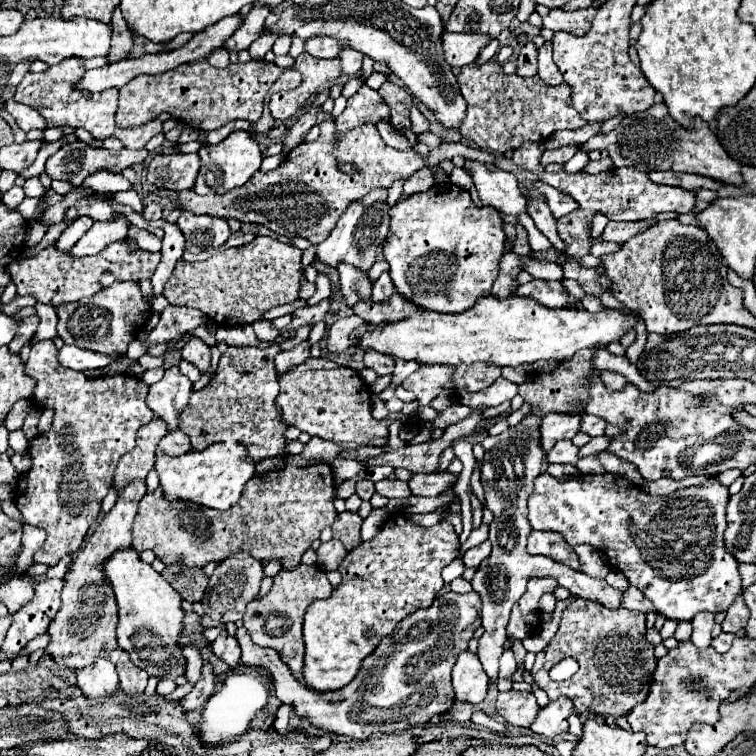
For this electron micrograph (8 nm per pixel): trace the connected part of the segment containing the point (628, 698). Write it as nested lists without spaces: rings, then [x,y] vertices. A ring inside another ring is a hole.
[[[577,598],[565,608],[561,626],[545,650],[547,662],[537,674],[533,674],[533,678],[551,700],[567,696],[577,714],[591,712],[595,716],[613,718],[629,714],[647,698],[653,684],[653,672],[657,668],[653,644],[645,640],[645,630],[645,614],[641,612],[627,608],[609,612],[607,608],[601,608],[601,604]],[[563,658],[575,658],[579,670],[573,680],[553,682],[549,678],[549,670]]]

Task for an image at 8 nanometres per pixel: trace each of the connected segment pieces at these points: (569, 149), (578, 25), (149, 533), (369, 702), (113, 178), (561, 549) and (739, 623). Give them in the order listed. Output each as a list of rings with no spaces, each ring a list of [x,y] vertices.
[[[563,146],[563,148],[557,148],[557,150],[545,150],[543,156],[539,158],[539,162],[543,166],[551,164],[551,162],[557,162],[557,164],[565,164],[573,158],[573,154],[577,152],[577,146]]]
[[[553,8],[545,18],[543,18],[543,28],[549,28],[553,32],[569,32],[575,36],[585,36],[591,28],[591,22],[595,18],[595,8],[583,8],[575,12],[563,12],[559,8]]]
[[[313,464],[305,468],[285,466],[277,472],[255,475],[245,485],[239,502],[225,512],[213,512],[213,508],[201,508],[197,504],[169,504],[165,502],[165,496],[161,496],[161,488],[157,488],[139,502],[139,512],[133,522],[133,548],[137,552],[153,550],[167,566],[185,562],[183,566],[187,568],[203,568],[209,562],[223,562],[231,554],[245,550],[261,562],[279,560],[283,570],[293,570],[301,564],[301,556],[311,548],[311,542],[319,538],[321,530],[333,524],[337,516],[333,508],[333,494],[333,472],[327,464]]]
[[[445,592],[437,596],[429,608],[421,608],[401,620],[395,634],[389,634],[379,642],[375,652],[363,660],[355,680],[345,688],[327,694],[309,692],[309,688],[293,678],[277,652],[253,644],[245,628],[239,628],[235,638],[243,650],[243,664],[263,668],[273,682],[275,696],[283,704],[291,704],[297,716],[307,718],[311,726],[323,732],[365,740],[373,734],[411,730],[417,724],[429,722],[435,714],[445,714],[453,706],[455,696],[449,680],[451,668],[457,656],[467,650],[467,642],[473,638],[477,626],[481,626],[479,612],[481,598],[475,592]]]
[[[95,172],[93,176],[89,176],[83,184],[83,188],[93,188],[95,192],[121,192],[127,190],[127,180],[123,178],[123,174],[113,174],[113,172]]]
[[[533,530],[529,534],[527,552],[529,554],[549,556],[555,562],[567,564],[573,570],[579,570],[581,568],[579,558],[573,552],[573,548],[569,548],[569,544],[565,544],[565,540],[561,540],[561,536],[557,536],[557,532],[537,532],[537,530]]]
[[[737,598],[735,604],[727,610],[725,622],[721,624],[723,626],[723,632],[737,634],[737,632],[741,632],[747,626],[747,620],[749,620],[749,608],[743,602],[743,598]]]

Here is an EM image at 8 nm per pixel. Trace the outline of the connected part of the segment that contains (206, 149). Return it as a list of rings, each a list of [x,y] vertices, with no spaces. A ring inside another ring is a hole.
[[[237,130],[231,132],[223,142],[215,144],[215,146],[203,146],[199,150],[199,158],[201,158],[201,168],[199,168],[199,176],[195,182],[195,192],[197,194],[225,194],[233,188],[243,186],[261,166],[261,150],[257,140],[247,134],[245,130]]]

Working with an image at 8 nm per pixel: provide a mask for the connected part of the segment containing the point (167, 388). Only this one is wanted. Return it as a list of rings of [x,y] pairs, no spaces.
[[[173,366],[165,370],[165,376],[149,390],[147,406],[153,410],[155,418],[161,418],[167,424],[169,432],[179,430],[179,416],[189,402],[191,386],[189,378]]]

